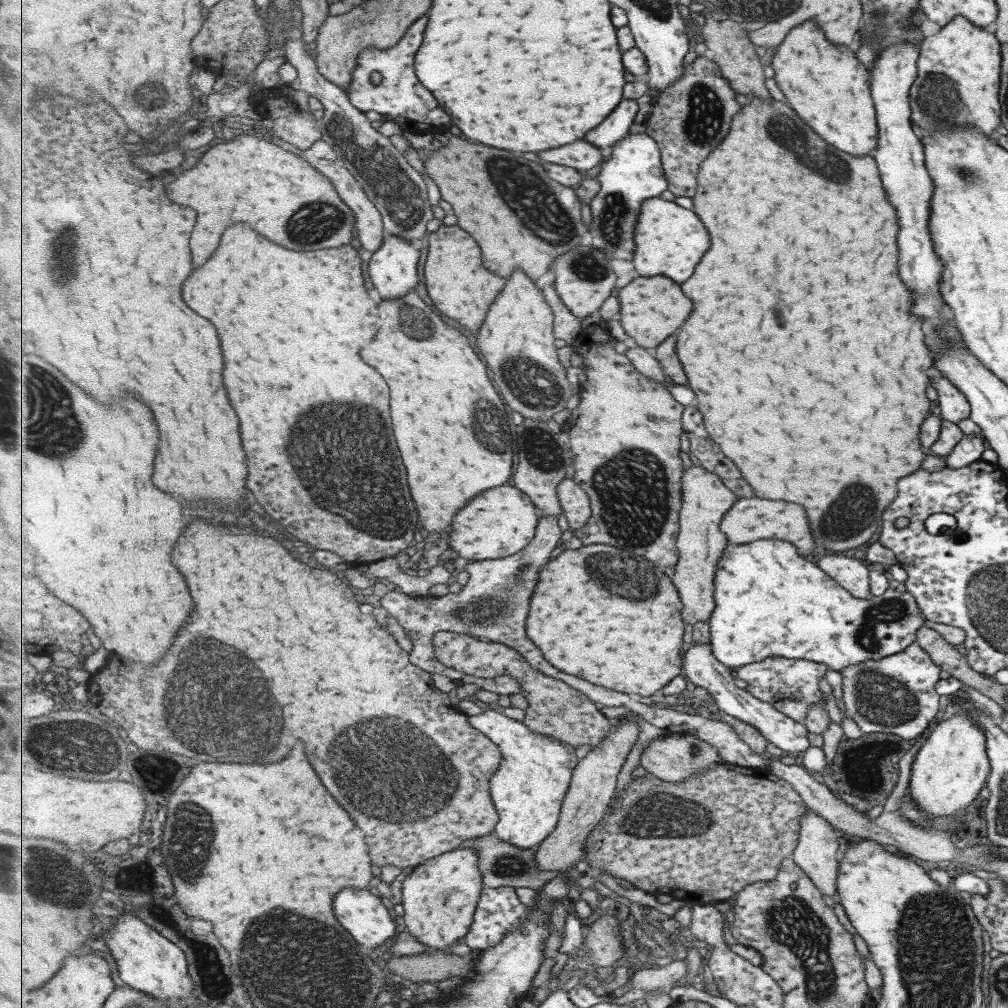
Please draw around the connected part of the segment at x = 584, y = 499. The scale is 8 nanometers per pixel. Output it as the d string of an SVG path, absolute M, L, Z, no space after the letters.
M565 479L558 486L558 497L567 518L570 530L578 531L587 524L592 515L590 496L572 479Z

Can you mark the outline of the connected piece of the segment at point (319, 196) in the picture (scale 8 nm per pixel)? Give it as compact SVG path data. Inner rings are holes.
M259 133L236 136L231 144L217 144L199 160L199 168L183 172L169 184L167 194L171 200L189 204L199 212L199 224L191 238L195 268L211 258L209 248L211 252L217 250L223 232L231 224L247 220L253 220L255 230L263 236L291 250L339 248L355 238L355 212L342 199L334 182L307 160L260 137Z

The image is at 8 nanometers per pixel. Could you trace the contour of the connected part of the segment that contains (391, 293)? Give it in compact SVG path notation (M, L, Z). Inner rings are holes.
M386 233L381 248L371 254L368 275L385 300L415 292L419 284L421 250L412 240Z

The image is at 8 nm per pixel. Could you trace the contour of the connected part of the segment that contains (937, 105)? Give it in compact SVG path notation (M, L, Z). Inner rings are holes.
M955 15L947 24L931 36L920 40L917 57L917 76L908 90L910 122L917 124L923 135L935 130L951 130L951 128L973 128L975 132L987 136L995 136L995 129L1000 123L1000 46L992 29L971 24L970 20Z

